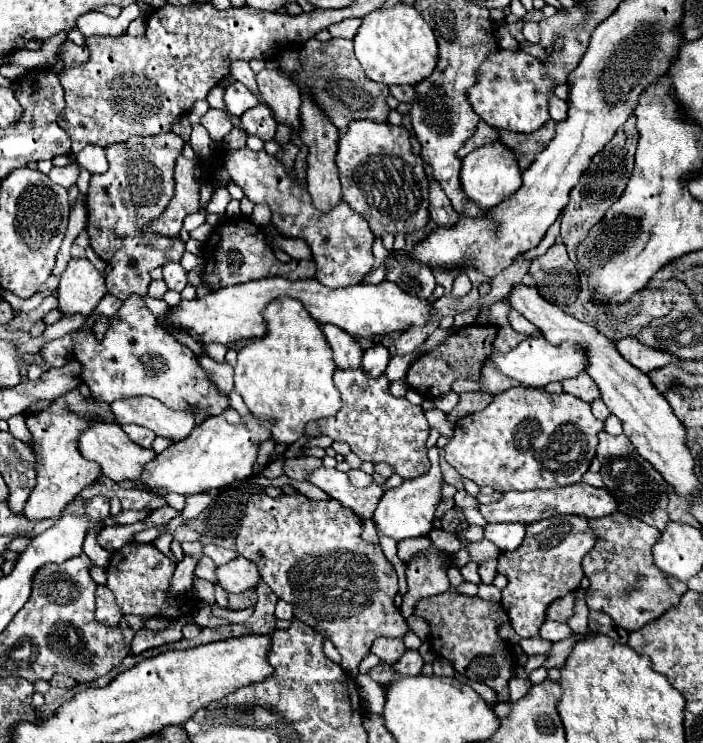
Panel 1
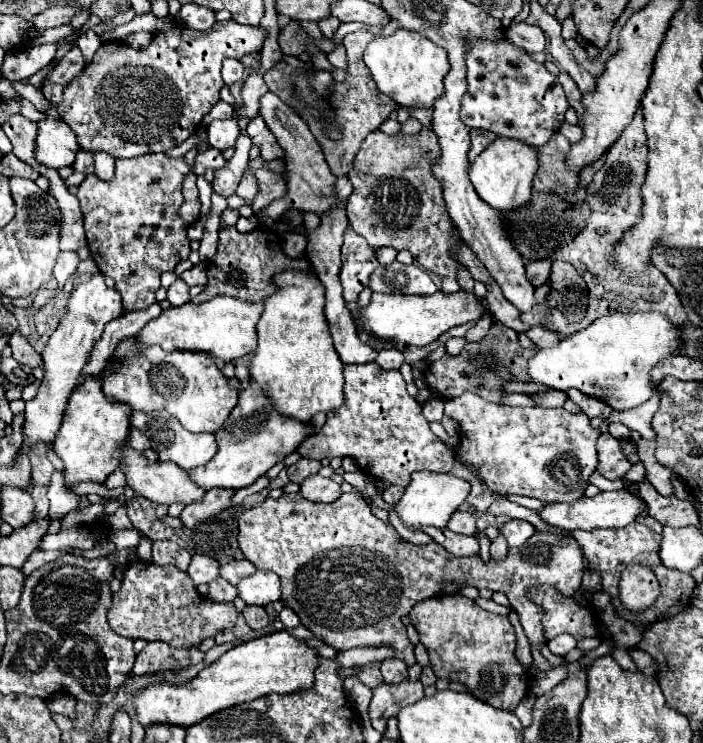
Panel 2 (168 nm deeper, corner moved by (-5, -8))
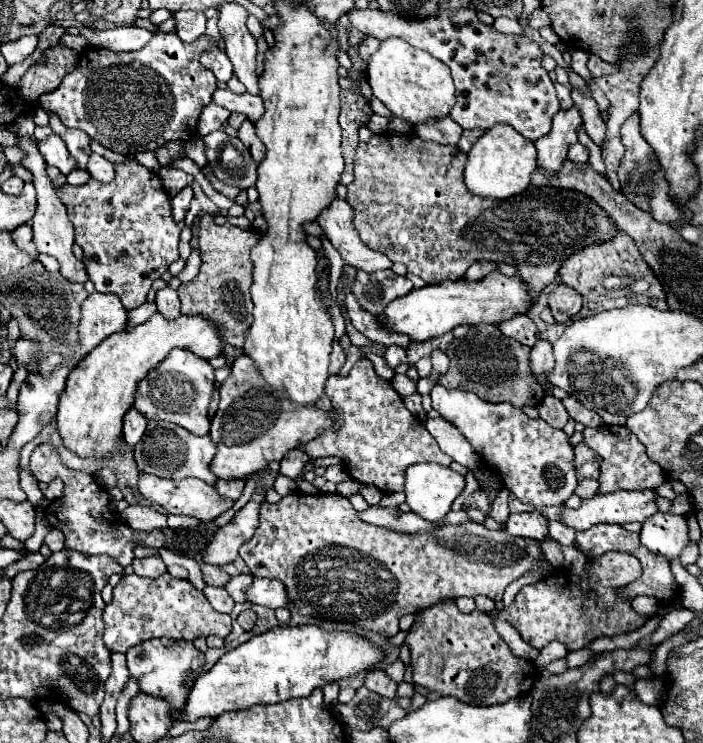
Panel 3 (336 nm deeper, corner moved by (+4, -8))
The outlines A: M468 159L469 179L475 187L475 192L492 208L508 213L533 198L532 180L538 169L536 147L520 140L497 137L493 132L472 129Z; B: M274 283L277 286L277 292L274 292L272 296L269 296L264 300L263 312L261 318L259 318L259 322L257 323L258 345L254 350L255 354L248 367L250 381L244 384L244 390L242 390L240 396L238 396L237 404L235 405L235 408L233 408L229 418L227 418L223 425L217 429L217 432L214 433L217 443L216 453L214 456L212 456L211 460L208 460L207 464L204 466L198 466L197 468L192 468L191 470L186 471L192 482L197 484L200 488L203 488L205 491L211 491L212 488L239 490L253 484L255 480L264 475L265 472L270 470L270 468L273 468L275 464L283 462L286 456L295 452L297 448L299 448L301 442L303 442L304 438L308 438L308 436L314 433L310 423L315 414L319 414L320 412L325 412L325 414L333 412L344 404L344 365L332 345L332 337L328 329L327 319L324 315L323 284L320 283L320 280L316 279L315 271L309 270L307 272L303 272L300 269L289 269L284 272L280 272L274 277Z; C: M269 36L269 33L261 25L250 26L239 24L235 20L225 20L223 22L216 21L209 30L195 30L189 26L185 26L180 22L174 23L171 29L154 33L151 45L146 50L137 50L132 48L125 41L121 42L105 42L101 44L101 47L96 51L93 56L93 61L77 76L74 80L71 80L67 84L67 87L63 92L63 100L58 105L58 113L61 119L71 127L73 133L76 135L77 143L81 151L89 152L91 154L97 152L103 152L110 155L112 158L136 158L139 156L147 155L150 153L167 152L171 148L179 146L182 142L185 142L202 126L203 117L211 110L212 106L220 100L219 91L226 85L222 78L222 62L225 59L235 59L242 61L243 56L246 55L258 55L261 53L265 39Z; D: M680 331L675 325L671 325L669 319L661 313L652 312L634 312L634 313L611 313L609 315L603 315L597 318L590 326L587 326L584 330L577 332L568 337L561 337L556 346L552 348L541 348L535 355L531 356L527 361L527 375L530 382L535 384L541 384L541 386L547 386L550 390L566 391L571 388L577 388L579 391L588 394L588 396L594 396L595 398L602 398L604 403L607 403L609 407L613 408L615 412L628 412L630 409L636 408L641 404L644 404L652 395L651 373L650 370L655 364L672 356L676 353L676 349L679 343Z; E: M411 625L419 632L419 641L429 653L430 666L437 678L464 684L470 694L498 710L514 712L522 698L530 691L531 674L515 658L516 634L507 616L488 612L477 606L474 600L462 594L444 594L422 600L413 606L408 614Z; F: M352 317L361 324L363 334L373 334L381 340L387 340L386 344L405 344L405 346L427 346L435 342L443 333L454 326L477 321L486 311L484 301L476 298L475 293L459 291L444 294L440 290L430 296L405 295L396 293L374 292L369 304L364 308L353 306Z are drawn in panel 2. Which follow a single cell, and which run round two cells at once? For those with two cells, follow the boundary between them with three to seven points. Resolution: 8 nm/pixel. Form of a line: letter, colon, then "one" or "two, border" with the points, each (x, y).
A: two, border (497, 137), (484, 149), (470, 163)
B: two, border (250, 381), (259, 389), (277, 414), (286, 415), (302, 423), (309, 423)
C: one
D: one
E: one
F: one

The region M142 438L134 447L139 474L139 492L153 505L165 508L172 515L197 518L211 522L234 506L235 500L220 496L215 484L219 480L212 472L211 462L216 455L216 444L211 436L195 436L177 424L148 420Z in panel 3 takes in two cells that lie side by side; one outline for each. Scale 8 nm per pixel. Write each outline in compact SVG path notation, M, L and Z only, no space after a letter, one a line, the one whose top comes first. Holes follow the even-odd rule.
M148 420L142 438L134 447L135 462L140 473L151 474L171 481L194 477L215 486L219 480L212 472L211 462L216 455L216 444L211 436L195 436L177 424Z
M139 474L139 492L145 500L150 500L153 505L165 508L172 515L183 515L197 518L201 522L211 522L220 514L234 506L235 500L229 500L220 496L215 486L209 486L206 482L194 477L183 480L171 481L151 474Z

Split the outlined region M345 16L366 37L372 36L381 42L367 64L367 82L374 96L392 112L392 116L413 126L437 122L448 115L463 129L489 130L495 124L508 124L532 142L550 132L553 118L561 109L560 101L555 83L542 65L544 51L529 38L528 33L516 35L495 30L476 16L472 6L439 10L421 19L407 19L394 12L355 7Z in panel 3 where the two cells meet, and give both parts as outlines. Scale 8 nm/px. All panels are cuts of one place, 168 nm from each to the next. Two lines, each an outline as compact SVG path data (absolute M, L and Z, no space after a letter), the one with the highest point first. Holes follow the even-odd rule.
M472 6L439 10L421 19L355 7L345 16L366 37L378 38L380 42L399 38L414 48L426 50L450 68L456 104L449 116L463 129L489 130L495 124L508 124L532 142L550 132L553 118L561 109L560 101L555 83L542 65L544 51L528 33L516 35L495 30L476 16Z
M399 38L380 43L367 64L367 82L374 96L392 112L392 116L413 126L445 119L456 104L450 68L426 50L414 48Z

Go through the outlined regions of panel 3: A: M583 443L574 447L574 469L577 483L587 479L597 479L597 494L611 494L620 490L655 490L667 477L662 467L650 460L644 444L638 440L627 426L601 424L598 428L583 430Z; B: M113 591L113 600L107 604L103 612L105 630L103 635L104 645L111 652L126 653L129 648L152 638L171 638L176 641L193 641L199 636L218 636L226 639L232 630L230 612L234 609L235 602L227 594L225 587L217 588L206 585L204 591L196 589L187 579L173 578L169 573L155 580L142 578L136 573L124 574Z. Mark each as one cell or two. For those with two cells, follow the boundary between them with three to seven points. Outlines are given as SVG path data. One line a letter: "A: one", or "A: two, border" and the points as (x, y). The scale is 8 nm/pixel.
A: two, border (583, 443), (600, 458), (597, 478)
B: two, border (203, 591), (203, 595), (215, 609), (229, 614)

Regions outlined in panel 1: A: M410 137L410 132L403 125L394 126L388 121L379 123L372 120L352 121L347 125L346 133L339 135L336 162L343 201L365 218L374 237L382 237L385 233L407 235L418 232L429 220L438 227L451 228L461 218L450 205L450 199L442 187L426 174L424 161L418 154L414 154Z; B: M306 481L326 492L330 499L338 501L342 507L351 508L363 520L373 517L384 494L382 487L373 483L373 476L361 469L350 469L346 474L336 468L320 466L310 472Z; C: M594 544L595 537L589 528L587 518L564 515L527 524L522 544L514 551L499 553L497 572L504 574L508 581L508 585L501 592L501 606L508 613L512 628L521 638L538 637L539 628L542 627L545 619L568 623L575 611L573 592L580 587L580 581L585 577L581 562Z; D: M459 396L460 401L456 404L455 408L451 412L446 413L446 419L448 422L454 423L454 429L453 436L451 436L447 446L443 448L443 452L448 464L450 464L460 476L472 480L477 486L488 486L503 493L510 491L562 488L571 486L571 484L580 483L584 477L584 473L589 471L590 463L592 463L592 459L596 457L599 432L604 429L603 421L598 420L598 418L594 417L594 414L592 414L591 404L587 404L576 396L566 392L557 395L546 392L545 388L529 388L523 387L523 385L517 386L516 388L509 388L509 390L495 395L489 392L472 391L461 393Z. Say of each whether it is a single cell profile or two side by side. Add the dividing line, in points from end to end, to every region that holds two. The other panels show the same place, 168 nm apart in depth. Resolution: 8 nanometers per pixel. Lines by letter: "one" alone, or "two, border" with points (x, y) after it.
A: two, border (429, 177), (428, 211), (430, 219)
B: two, border (347, 474), (348, 479), (357, 487), (365, 487), (373, 483)
C: two, border (572, 593), (569, 592), (566, 595), (557, 597), (545, 609), (545, 618)
D: two, border (494, 395), (491, 401), (482, 409), (471, 411), (454, 423)

